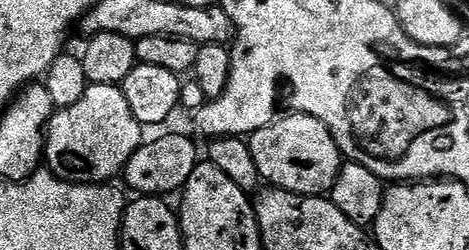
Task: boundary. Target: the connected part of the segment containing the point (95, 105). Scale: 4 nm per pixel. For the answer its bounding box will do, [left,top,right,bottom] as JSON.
[44,84,144,184]

